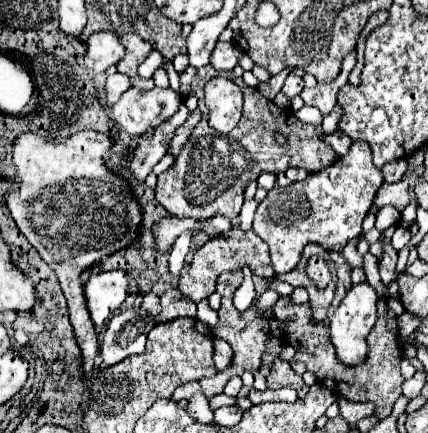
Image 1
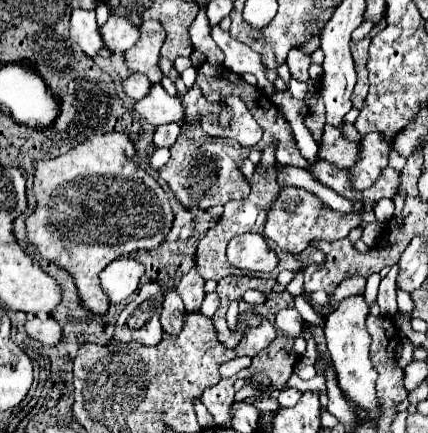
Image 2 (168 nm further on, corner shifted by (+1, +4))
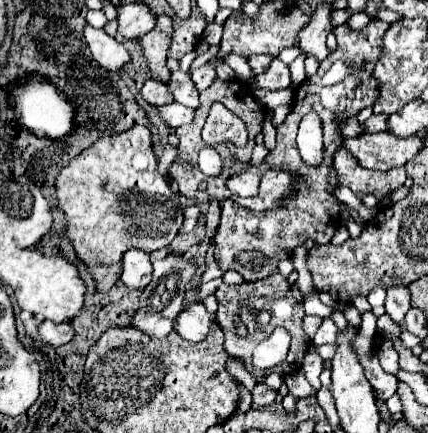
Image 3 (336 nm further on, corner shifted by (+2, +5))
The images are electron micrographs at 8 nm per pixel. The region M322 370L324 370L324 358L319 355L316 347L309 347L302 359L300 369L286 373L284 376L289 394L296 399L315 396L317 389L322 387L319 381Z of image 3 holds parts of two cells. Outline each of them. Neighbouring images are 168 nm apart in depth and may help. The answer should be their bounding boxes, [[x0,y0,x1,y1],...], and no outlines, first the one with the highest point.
[[300,346,324,389],[284,369,318,399]]

